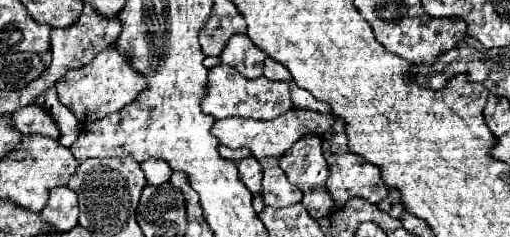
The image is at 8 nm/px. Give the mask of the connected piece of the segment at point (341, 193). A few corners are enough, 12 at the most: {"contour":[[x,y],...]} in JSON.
{"contour":[[340,119],[324,133],[334,211],[352,197],[380,203],[380,169],[348,151]]}

